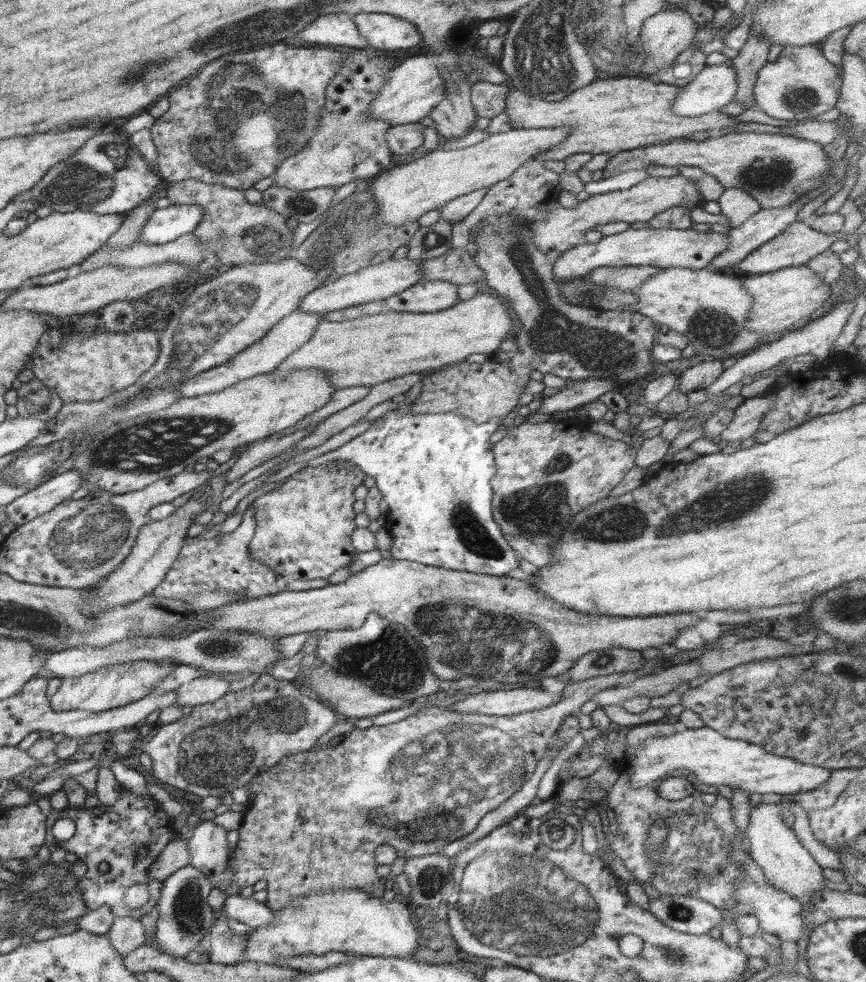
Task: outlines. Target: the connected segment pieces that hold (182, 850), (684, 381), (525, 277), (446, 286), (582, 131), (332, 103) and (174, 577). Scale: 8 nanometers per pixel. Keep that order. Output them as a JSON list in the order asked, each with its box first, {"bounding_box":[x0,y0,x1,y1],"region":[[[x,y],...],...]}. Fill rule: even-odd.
[{"bounding_box":[148,837,190,881],"region":[[[174,837],[173,840],[160,852],[156,861],[150,865],[148,876],[154,880],[164,881],[172,876],[178,870],[190,863],[190,854],[187,850],[187,844],[182,840],[182,837]]]},{"bounding_box":[675,359,723,395],"region":[[[714,359],[712,362],[700,362],[700,364],[688,368],[677,378],[675,389],[686,395],[694,390],[706,389],[706,387],[714,384],[723,372],[721,360]]]},{"bounding_box":[409,209,660,432],"region":[[[512,209],[511,211],[502,213],[501,215],[493,215],[488,218],[488,223],[482,225],[482,228],[479,228],[476,232],[476,246],[478,246],[477,254],[473,258],[475,263],[483,270],[485,281],[490,288],[494,289],[496,296],[502,298],[506,305],[508,305],[516,313],[517,319],[520,320],[520,326],[522,326],[522,331],[520,329],[519,333],[515,333],[515,344],[516,350],[513,352],[504,353],[502,350],[498,350],[498,353],[493,354],[486,360],[486,363],[483,364],[470,364],[470,362],[463,361],[450,365],[446,370],[442,372],[436,372],[436,374],[430,374],[430,376],[421,377],[422,381],[422,392],[416,402],[411,404],[409,410],[414,414],[440,414],[444,412],[453,412],[454,414],[459,414],[460,416],[465,416],[466,418],[471,418],[476,424],[488,422],[490,418],[498,418],[500,424],[498,430],[504,429],[506,432],[506,427],[502,427],[503,420],[508,416],[508,413],[511,412],[518,404],[521,395],[526,392],[526,384],[531,380],[530,374],[532,370],[536,370],[544,374],[554,374],[554,376],[559,376],[559,378],[564,378],[566,381],[578,382],[586,380],[634,380],[634,378],[642,378],[646,372],[653,370],[655,364],[660,363],[656,362],[651,356],[652,348],[655,346],[655,338],[657,325],[642,316],[642,313],[638,311],[625,311],[624,309],[616,310],[612,312],[611,310],[598,310],[597,308],[590,308],[586,306],[580,306],[579,304],[574,304],[563,298],[563,294],[559,292],[559,282],[556,279],[556,276],[553,271],[553,263],[543,252],[538,250],[538,247],[534,244],[532,240],[533,232],[530,230],[528,225],[521,223],[519,221],[519,210]]]},{"bounding_box":[385,280,458,313],"region":[[[422,280],[385,299],[389,310],[415,313],[438,312],[454,306],[458,301],[456,285],[443,280]]]},{"bounding_box":[504,76,737,161],"region":[[[637,76],[619,79],[599,77],[554,101],[545,101],[512,88],[505,105],[509,121],[504,129],[568,127],[569,135],[560,144],[539,152],[537,158],[540,161],[564,160],[567,156],[582,152],[614,154],[649,144],[686,139],[704,130],[712,135],[734,132],[737,121],[732,116],[724,115],[721,110],[690,118],[676,116],[673,100],[680,91],[681,87],[655,83]]]},{"bounding_box":[273,47,398,194],"region":[[[366,47],[363,49],[353,49],[350,53],[345,54],[343,56],[343,61],[339,66],[338,72],[334,75],[333,79],[330,79],[330,82],[326,85],[325,88],[325,107],[322,109],[322,118],[320,118],[320,126],[317,127],[317,131],[314,133],[314,136],[309,138],[306,146],[301,151],[298,151],[295,155],[289,156],[282,161],[282,164],[276,169],[276,172],[273,174],[273,178],[275,178],[273,186],[277,186],[280,188],[289,188],[292,190],[312,190],[313,188],[326,188],[327,186],[335,187],[335,194],[343,184],[348,184],[348,182],[352,182],[352,180],[356,180],[357,178],[364,178],[364,180],[374,179],[378,176],[383,170],[386,168],[390,168],[394,163],[392,161],[393,152],[390,150],[389,144],[386,142],[386,131],[389,129],[388,124],[384,124],[384,122],[378,122],[378,120],[370,120],[370,118],[366,118],[370,110],[370,103],[378,96],[378,93],[381,91],[381,88],[384,86],[384,83],[390,78],[389,72],[395,67],[394,63],[398,64],[398,60],[396,58],[396,62],[392,60],[392,58],[386,53],[382,52],[382,49],[377,49],[374,47]]]},{"bounding_box":[151,507,288,600],"region":[[[250,507],[242,514],[241,524],[233,532],[221,535],[221,538],[216,536],[214,539],[203,539],[187,535],[178,558],[151,594],[154,597],[178,600],[204,590],[221,589],[237,592],[233,594],[252,600],[286,591],[288,579],[250,555],[249,544],[255,535],[256,526],[255,510]]]}]

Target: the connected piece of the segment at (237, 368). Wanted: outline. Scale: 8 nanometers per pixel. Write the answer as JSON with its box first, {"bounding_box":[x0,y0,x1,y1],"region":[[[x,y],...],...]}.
{"bounding_box":[176,309,324,398],"region":[[[300,309],[292,311],[288,316],[284,316],[282,320],[278,321],[278,324],[274,324],[263,338],[248,346],[243,352],[238,352],[225,364],[200,372],[180,383],[180,385],[176,385],[180,398],[194,398],[212,392],[220,392],[242,380],[254,378],[253,376],[260,374],[272,373],[284,359],[312,339],[316,333],[316,327],[323,320],[324,316],[320,314],[309,313]]]}

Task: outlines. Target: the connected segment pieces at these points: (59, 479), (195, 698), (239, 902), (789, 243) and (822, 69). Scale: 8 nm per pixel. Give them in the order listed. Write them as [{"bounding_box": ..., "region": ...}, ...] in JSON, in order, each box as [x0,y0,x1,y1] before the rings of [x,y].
[{"bounding_box":[4,469,87,525],"region":[[[71,469],[63,474],[53,473],[39,486],[4,506],[4,510],[9,522],[17,525],[26,524],[37,516],[50,512],[63,500],[72,498],[72,494],[85,485],[87,484],[83,482],[80,472],[76,470]]]},{"bounding_box":[174,675,229,708],"region":[[[216,675],[195,678],[174,689],[177,706],[180,708],[183,705],[195,707],[199,704],[214,702],[229,692],[229,683],[226,679],[221,679]]]},{"bounding_box":[221,894,275,930],"region":[[[240,894],[227,895],[221,915],[226,919],[233,918],[247,924],[249,930],[268,924],[275,919],[273,910],[266,903],[256,901],[252,897],[242,897]]]},{"bounding_box":[734,221,845,275],"region":[[[794,221],[789,224],[778,236],[753,250],[744,260],[736,264],[734,270],[749,275],[760,275],[767,272],[774,272],[781,268],[805,265],[817,254],[830,249],[836,240],[845,240],[845,236],[837,233],[821,233],[808,225],[808,221]]]},{"bounding_box":[753,46,843,121],"region":[[[784,46],[775,61],[767,62],[759,70],[753,98],[760,110],[775,119],[802,121],[814,118],[835,107],[843,81],[841,75],[836,65],[830,63],[816,46]]]}]

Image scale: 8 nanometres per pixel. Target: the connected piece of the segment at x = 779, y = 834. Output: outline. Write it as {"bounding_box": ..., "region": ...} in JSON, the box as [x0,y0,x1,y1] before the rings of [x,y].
{"bounding_box":[746,802,825,900],"region":[[[760,802],[750,812],[750,823],[746,828],[746,837],[750,841],[749,855],[757,864],[774,889],[788,893],[798,900],[805,899],[825,889],[824,870],[808,853],[783,820],[780,805]]]}

